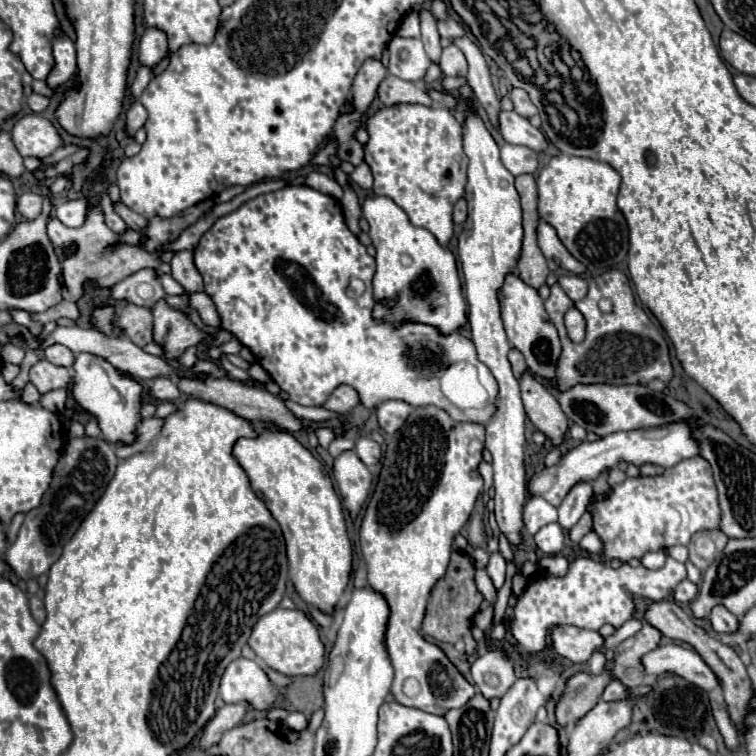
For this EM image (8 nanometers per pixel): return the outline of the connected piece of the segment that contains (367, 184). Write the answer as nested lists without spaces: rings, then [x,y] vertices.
[[[361,163],[359,167],[355,167],[355,171],[349,175],[349,179],[363,189],[371,189],[371,185],[373,185],[373,175],[371,175],[371,169],[367,167],[367,163]]]

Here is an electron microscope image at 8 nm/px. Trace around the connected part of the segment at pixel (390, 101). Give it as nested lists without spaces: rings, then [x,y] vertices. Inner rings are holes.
[[[387,75],[377,89],[377,97],[385,105],[395,105],[395,103],[421,103],[421,105],[433,105],[431,97],[427,91],[411,81],[403,81],[399,77]]]

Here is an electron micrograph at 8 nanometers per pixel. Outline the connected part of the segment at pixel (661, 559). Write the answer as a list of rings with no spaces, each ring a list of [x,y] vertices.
[[[651,551],[651,553],[645,553],[639,561],[647,569],[661,569],[665,565],[665,555],[661,551]]]

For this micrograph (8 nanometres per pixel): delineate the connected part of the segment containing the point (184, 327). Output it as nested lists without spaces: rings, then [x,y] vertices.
[[[159,299],[153,305],[153,317],[155,317],[155,341],[165,347],[165,359],[177,359],[187,347],[199,345],[201,341],[221,347],[223,343],[233,339],[233,333],[221,327],[217,329],[215,335],[207,335],[203,329],[193,325],[187,315],[169,307],[165,299]]]

